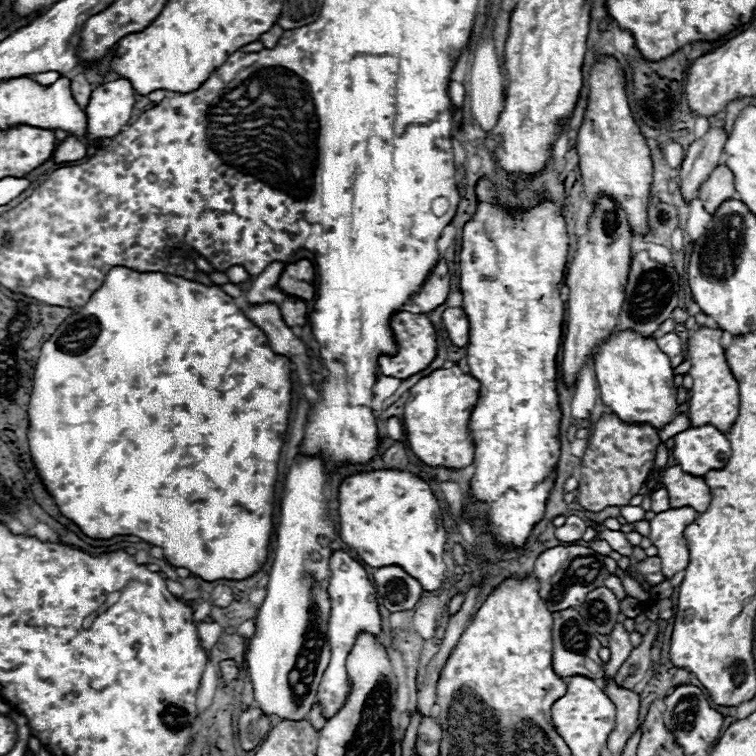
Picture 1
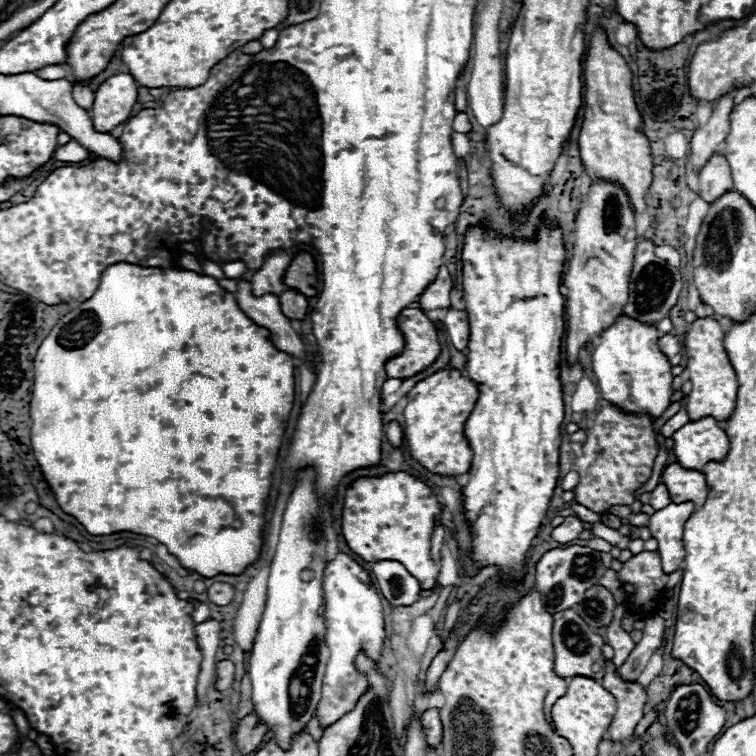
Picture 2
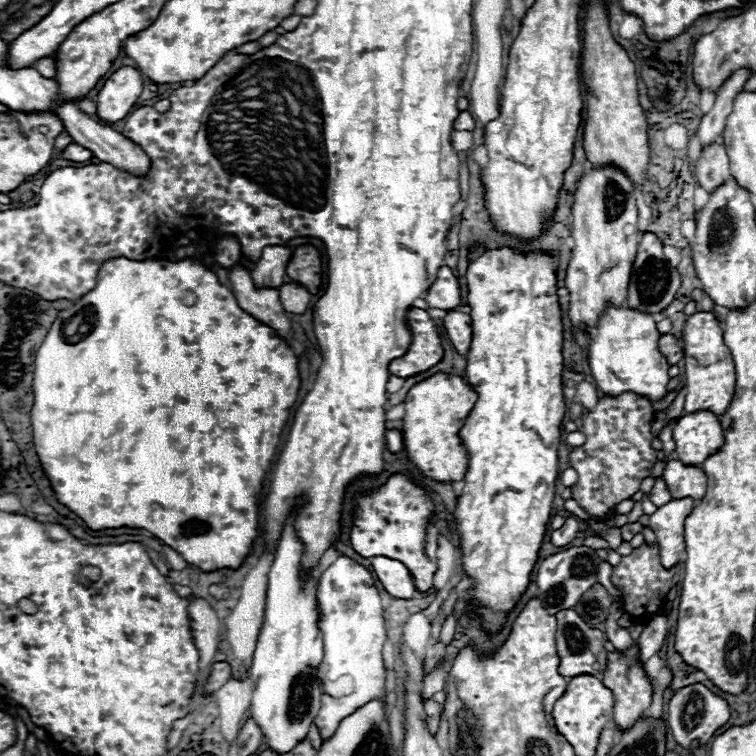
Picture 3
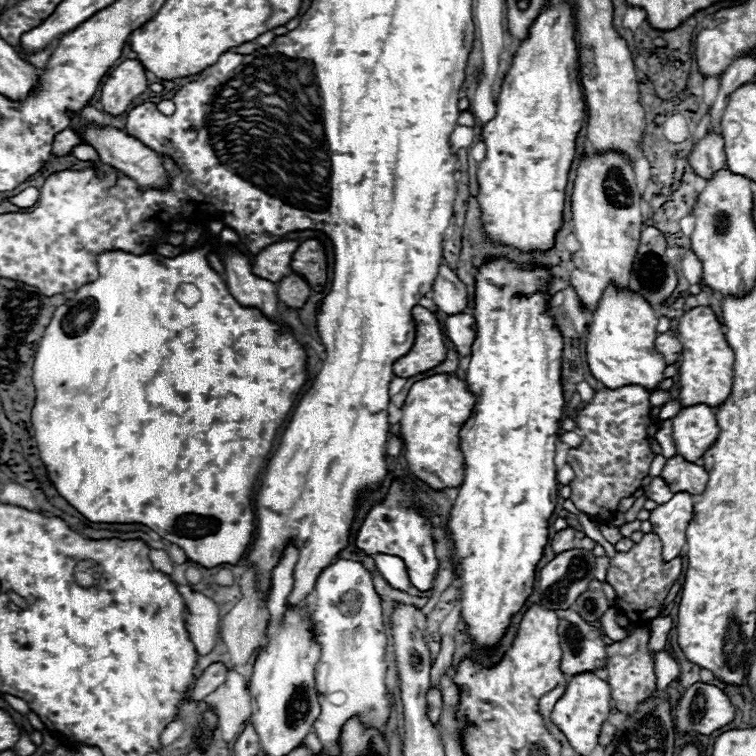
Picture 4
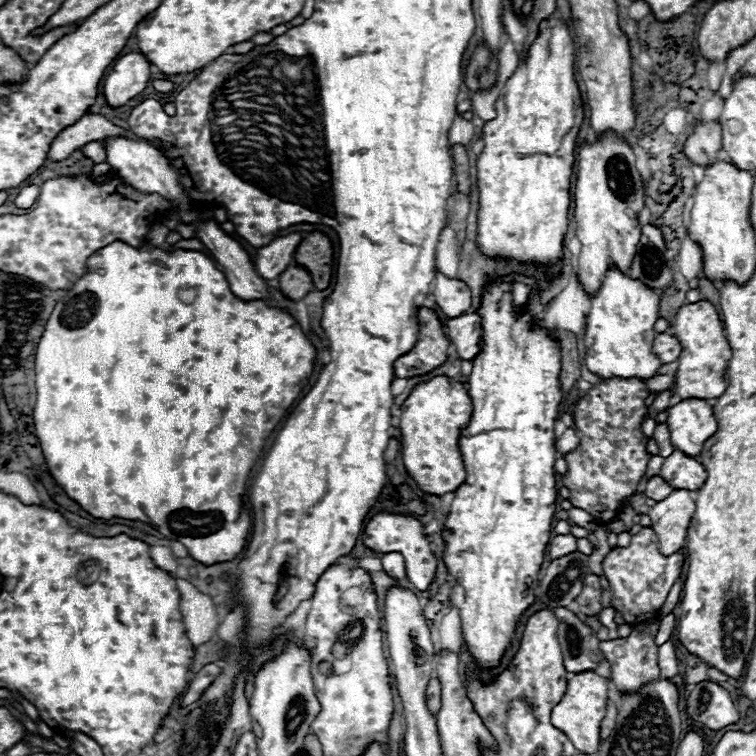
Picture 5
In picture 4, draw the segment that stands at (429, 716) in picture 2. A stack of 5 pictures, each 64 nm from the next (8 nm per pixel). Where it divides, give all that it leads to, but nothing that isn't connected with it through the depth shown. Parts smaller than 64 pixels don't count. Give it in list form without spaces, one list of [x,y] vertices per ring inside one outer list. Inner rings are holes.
[[[430,688],[430,692],[426,694],[428,700],[428,716],[434,724],[438,724],[440,718],[440,708],[442,708],[442,698],[440,698],[440,690],[438,688]]]

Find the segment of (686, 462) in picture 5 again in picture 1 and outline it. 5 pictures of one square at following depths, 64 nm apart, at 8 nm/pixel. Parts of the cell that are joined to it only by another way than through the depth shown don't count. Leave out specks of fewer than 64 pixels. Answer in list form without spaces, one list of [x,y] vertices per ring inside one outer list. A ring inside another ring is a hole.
[[[680,466],[666,468],[660,476],[660,482],[670,494],[672,508],[692,504],[692,508],[696,508],[696,512],[704,512],[704,508],[708,508],[708,504],[712,500],[710,488],[704,482],[704,478],[692,476],[688,472],[684,472]]]

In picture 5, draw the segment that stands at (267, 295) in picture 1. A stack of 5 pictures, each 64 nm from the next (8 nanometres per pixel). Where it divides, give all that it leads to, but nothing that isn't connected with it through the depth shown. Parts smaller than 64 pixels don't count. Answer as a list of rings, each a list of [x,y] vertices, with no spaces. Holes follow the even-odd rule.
[[[290,232],[286,236],[274,238],[266,246],[258,248],[256,258],[254,258],[256,272],[266,280],[278,278],[280,272],[284,272],[284,268],[294,260],[294,254],[296,254],[296,248],[300,246],[300,242],[302,242],[302,234]]]

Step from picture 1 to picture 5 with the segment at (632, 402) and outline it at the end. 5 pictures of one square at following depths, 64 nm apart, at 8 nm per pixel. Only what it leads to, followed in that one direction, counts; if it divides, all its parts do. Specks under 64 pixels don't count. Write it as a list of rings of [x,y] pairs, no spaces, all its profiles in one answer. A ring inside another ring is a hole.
[[[616,266],[606,270],[604,282],[594,296],[590,296],[590,314],[586,318],[584,346],[586,366],[600,378],[652,378],[662,366],[652,356],[652,340],[656,338],[654,322],[660,318],[660,296],[642,284],[620,272]]]

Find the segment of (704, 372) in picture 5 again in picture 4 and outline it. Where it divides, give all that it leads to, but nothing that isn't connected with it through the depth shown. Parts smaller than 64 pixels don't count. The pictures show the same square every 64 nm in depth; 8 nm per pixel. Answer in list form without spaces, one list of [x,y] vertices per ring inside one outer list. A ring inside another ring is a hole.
[[[696,306],[686,310],[678,320],[678,334],[676,338],[682,342],[682,356],[678,360],[678,398],[682,406],[688,404],[708,404],[708,406],[720,406],[734,382],[734,352],[726,342],[722,324],[718,322],[714,310],[710,306]]]

